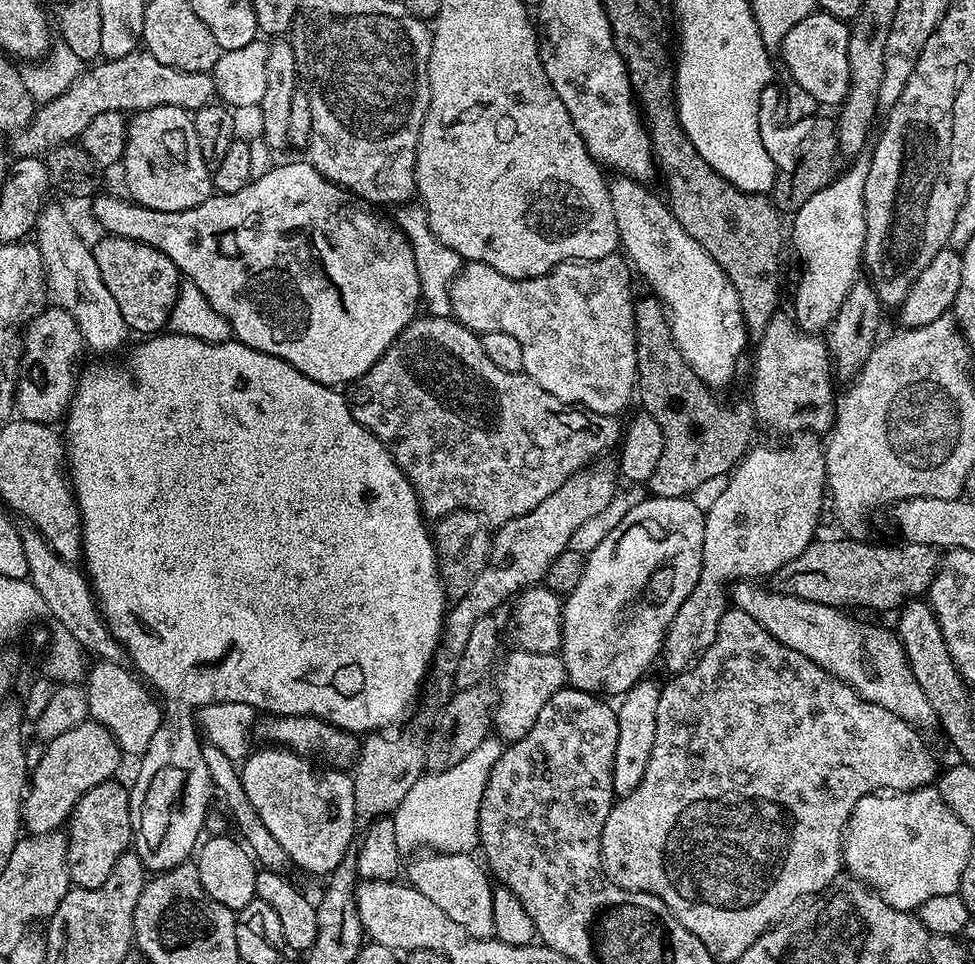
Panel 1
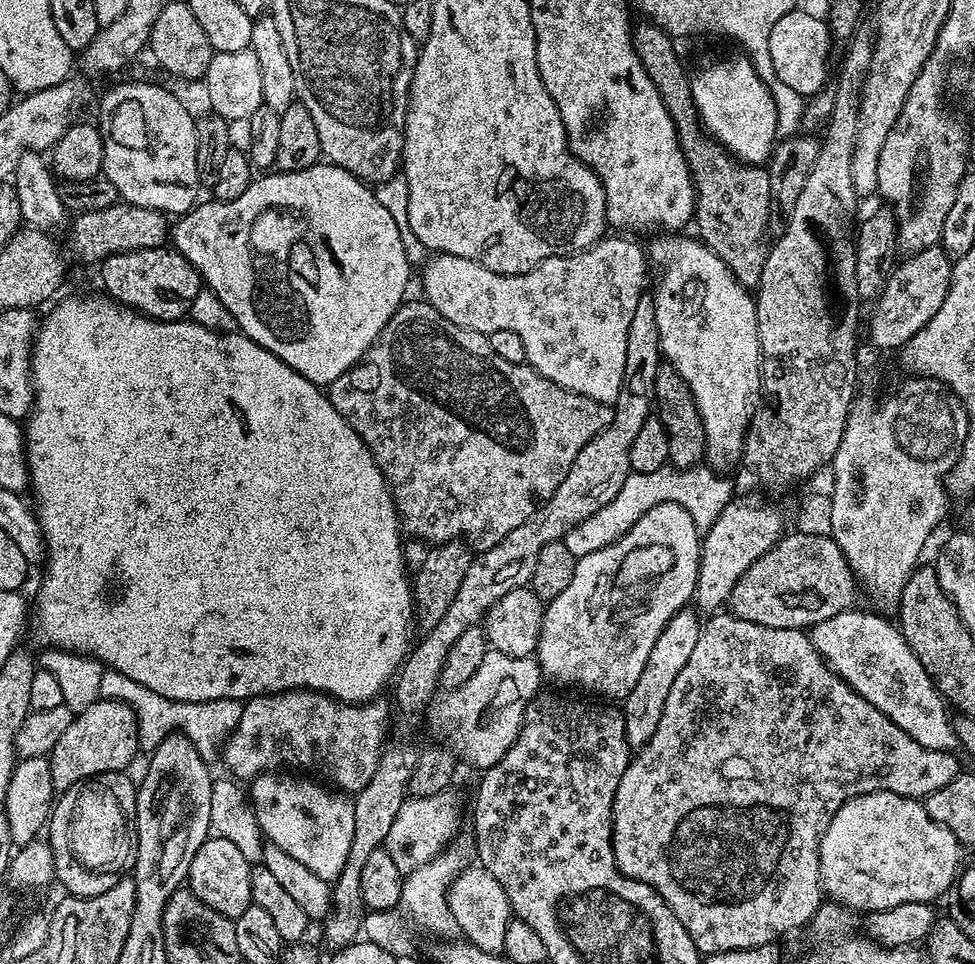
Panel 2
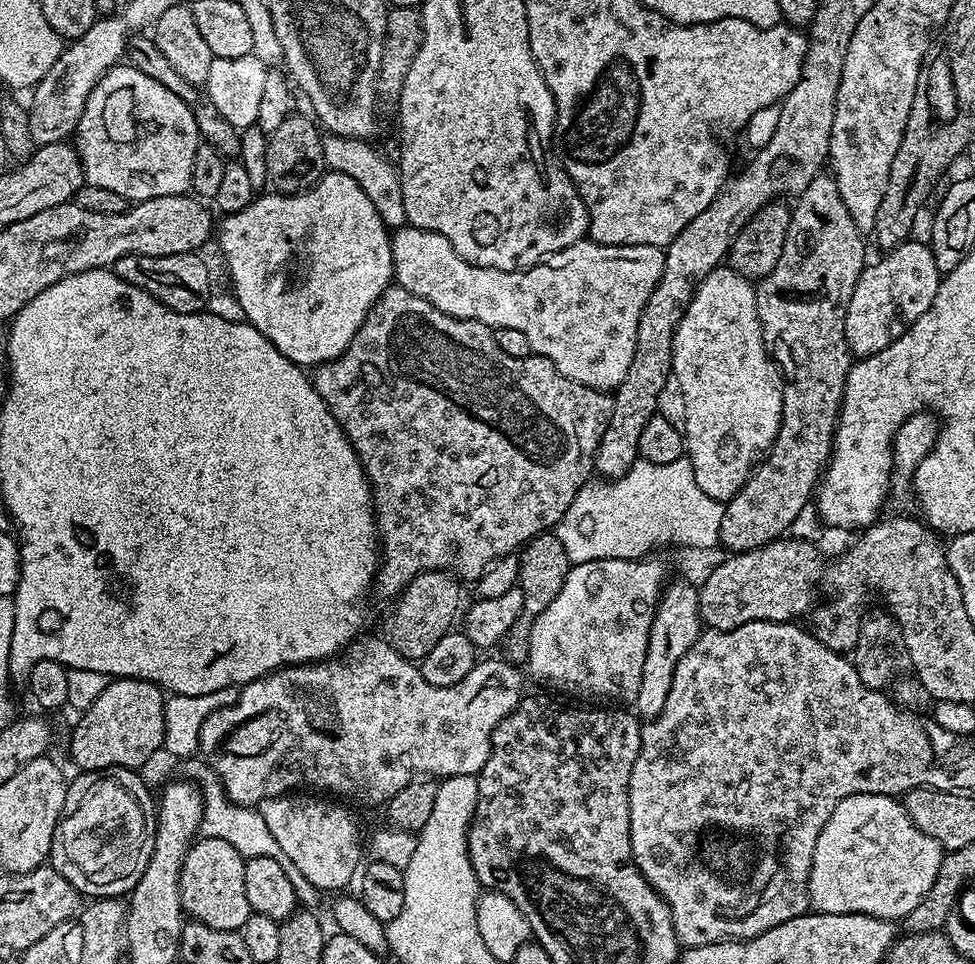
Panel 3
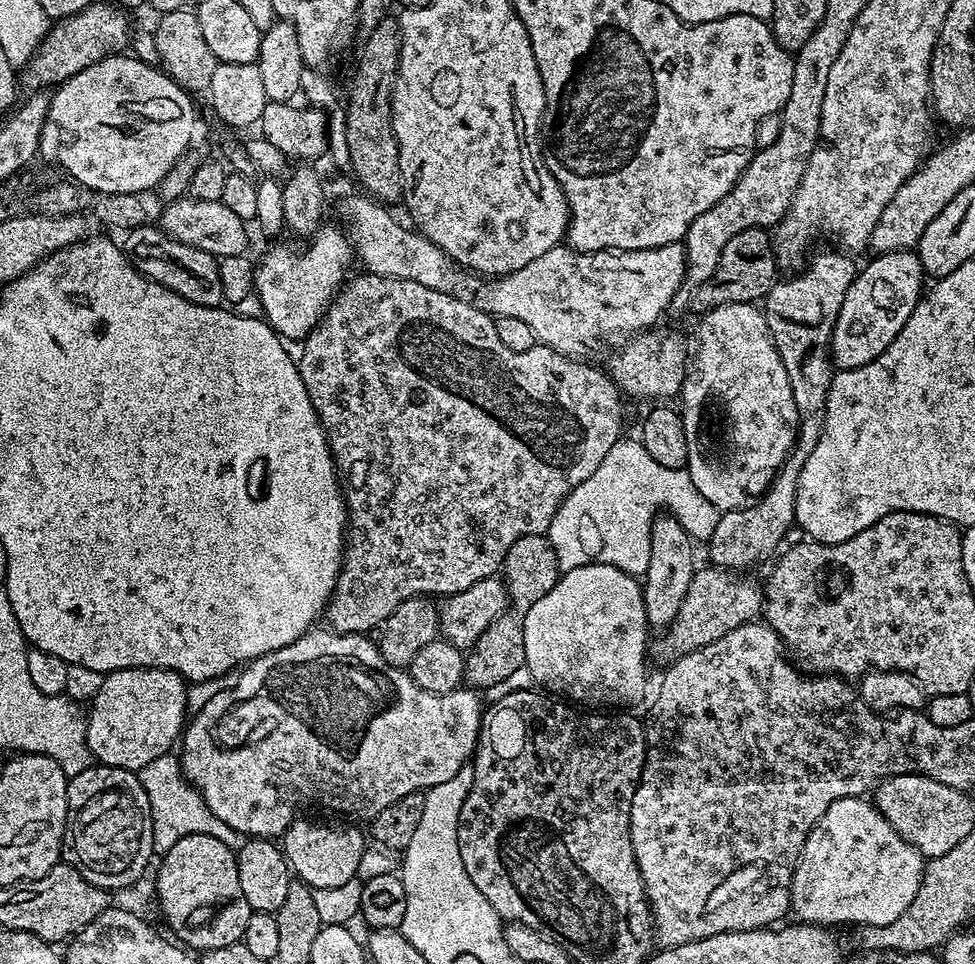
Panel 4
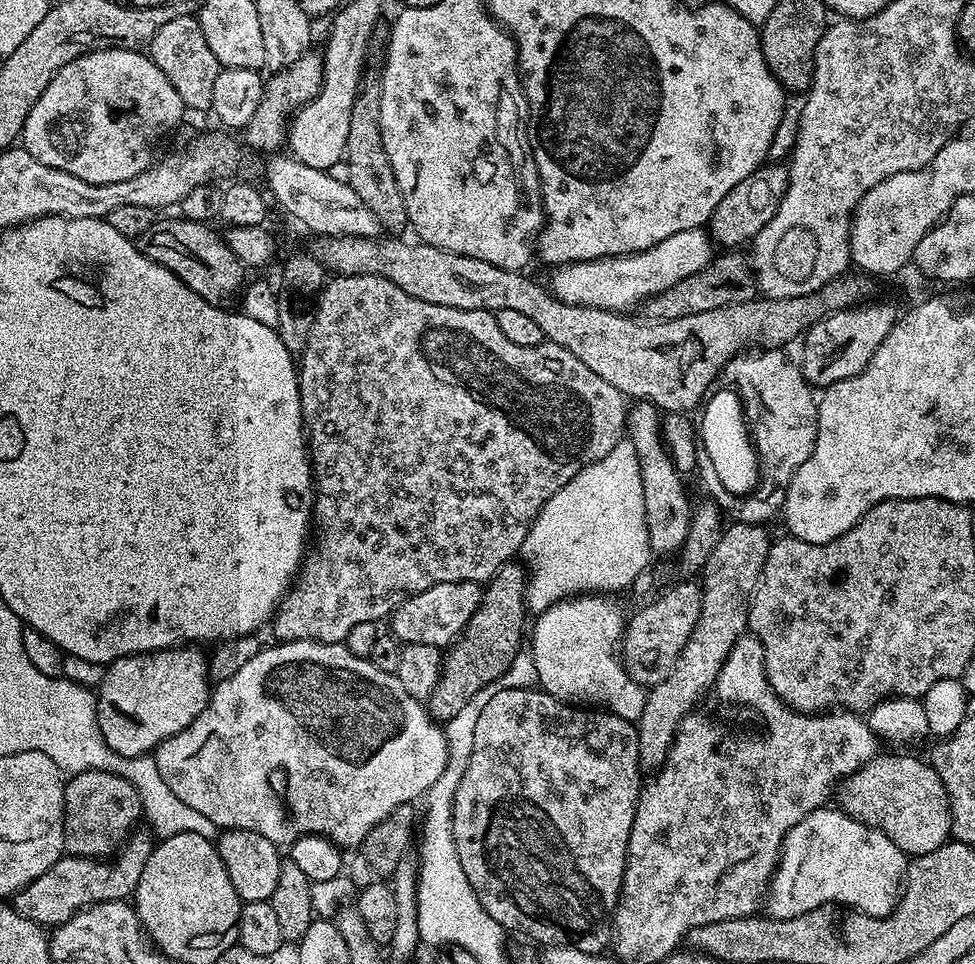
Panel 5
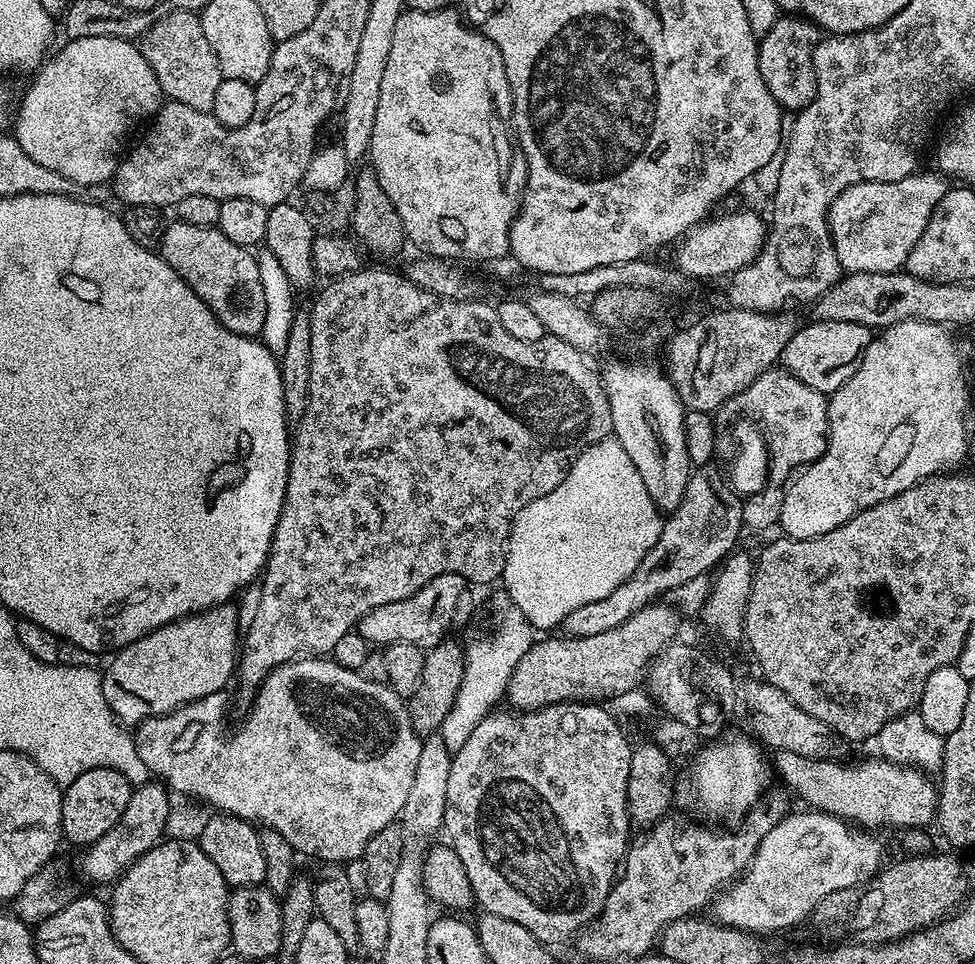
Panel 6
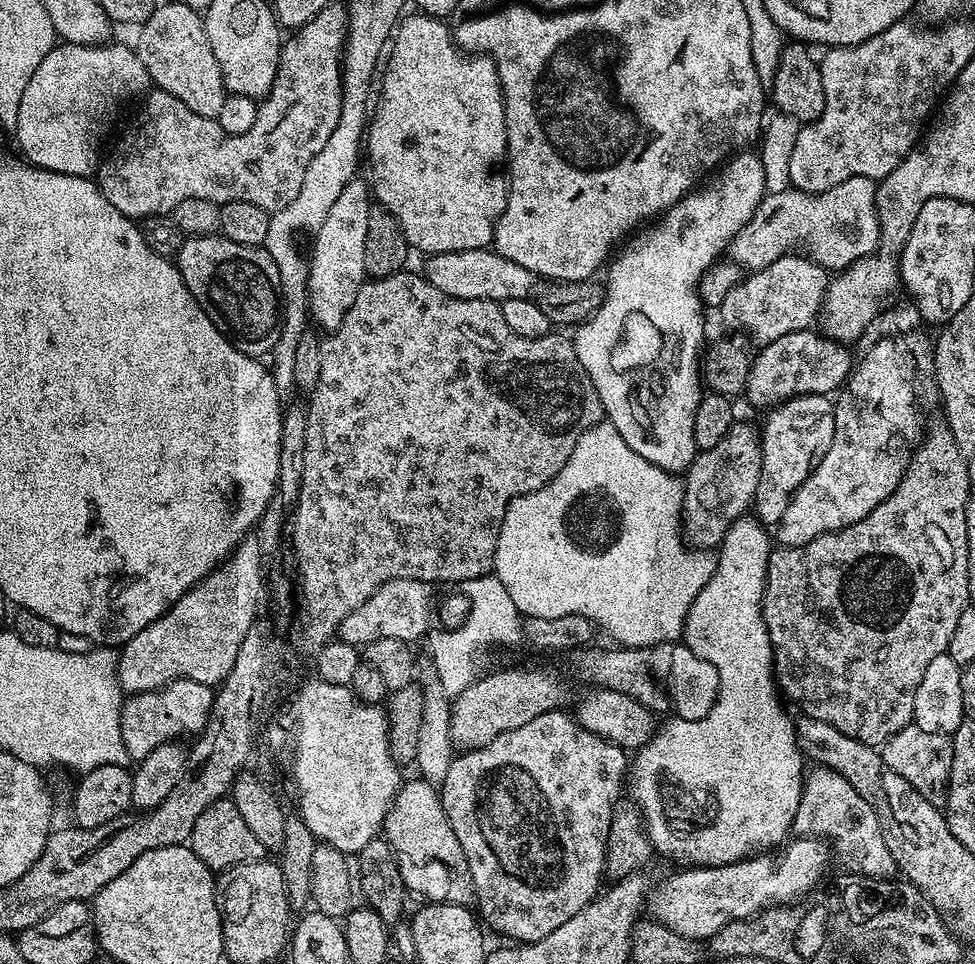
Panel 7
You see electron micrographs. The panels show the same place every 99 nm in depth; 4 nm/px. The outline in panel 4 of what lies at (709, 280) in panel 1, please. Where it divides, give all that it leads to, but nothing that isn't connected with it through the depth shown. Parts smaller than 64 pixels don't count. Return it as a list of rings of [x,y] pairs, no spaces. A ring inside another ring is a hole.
[[[756,304],[718,306],[703,313],[699,320],[690,367],[678,400],[684,403],[690,482],[710,506],[723,514],[750,506],[772,485],[772,479],[796,447],[800,415],[788,371],[768,332],[764,313]],[[711,396],[724,407],[728,419],[721,456],[707,456],[700,441],[704,403]]]

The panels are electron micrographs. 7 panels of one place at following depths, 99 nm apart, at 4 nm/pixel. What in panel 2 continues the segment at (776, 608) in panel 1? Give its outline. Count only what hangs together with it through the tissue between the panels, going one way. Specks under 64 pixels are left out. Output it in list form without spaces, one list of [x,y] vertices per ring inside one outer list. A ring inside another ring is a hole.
[[[848,609],[812,626],[809,636],[820,656],[856,693],[926,749],[959,751],[946,701],[906,642],[904,633],[879,613],[857,610]]]

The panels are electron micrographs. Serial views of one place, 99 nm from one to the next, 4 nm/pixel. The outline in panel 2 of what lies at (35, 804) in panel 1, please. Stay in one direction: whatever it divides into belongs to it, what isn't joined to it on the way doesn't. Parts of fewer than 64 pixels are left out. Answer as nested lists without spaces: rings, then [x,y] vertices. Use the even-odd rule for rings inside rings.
[[[101,698],[85,703],[81,708],[84,709],[73,715],[66,734],[54,742],[54,750],[48,756],[52,787],[57,793],[65,792],[83,780],[89,780],[91,776],[124,772],[127,764],[138,755],[140,744],[136,718],[128,704]]]

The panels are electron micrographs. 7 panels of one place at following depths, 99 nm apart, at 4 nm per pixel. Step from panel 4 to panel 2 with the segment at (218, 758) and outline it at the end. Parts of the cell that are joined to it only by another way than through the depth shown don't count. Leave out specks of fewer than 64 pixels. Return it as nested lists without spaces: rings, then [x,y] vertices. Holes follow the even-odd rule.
[[[489,651],[482,658],[482,666],[474,670],[473,676],[462,686],[445,691],[437,695],[426,709],[428,716],[428,728],[436,736],[441,736],[441,741],[450,742],[450,747],[461,761],[473,764],[477,770],[483,770],[494,766],[504,757],[506,750],[514,746],[514,742],[520,733],[520,727],[526,714],[526,706],[541,691],[542,673],[540,665],[532,656],[526,658],[510,658],[510,654]],[[306,688],[256,696],[245,703],[241,720],[224,741],[222,761],[233,772],[229,773],[240,782],[251,782],[264,772],[283,769],[285,764],[288,767],[285,769],[301,768],[304,771],[301,773],[311,774],[345,793],[358,793],[366,786],[366,782],[370,782],[370,778],[374,778],[374,770],[378,770],[380,753],[386,744],[384,727],[388,724],[388,708],[380,703],[344,704],[327,692],[310,692]]]

